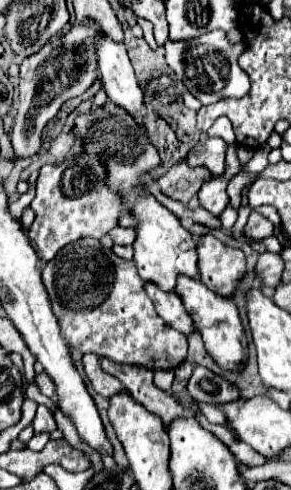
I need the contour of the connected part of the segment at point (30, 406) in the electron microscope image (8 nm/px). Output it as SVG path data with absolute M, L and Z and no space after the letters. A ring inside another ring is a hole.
M26 400L24 402L24 406L22 406L22 424L24 424L24 428L34 420L34 414L36 414L36 402L34 400Z

